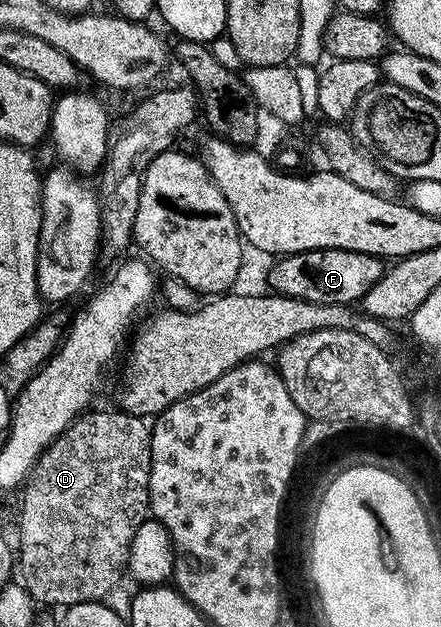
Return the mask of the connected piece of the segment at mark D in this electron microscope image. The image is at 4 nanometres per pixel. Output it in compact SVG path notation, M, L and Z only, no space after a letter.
M87 411L79 415L60 436L51 443L34 464L34 470L26 479L21 490L22 514L18 517L18 537L22 540L20 549L20 573L23 573L26 590L34 596L35 602L42 605L62 605L69 607L85 601L102 601L113 591L127 572L130 564L130 544L136 539L136 531L148 520L150 513L150 431L151 426L141 416L134 416L123 411L116 413L94 413Z

